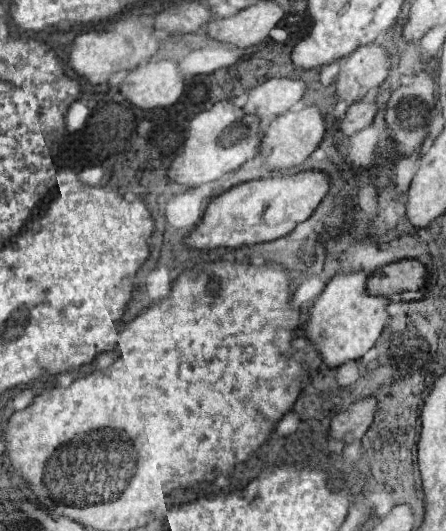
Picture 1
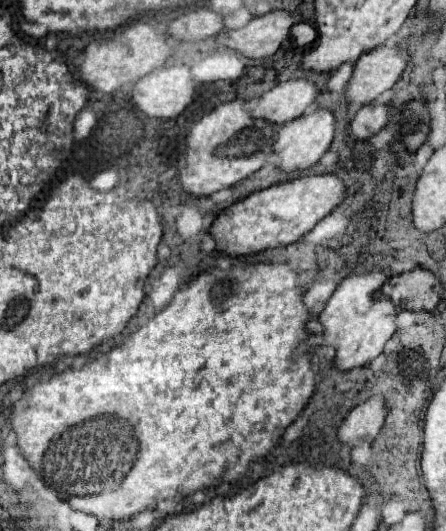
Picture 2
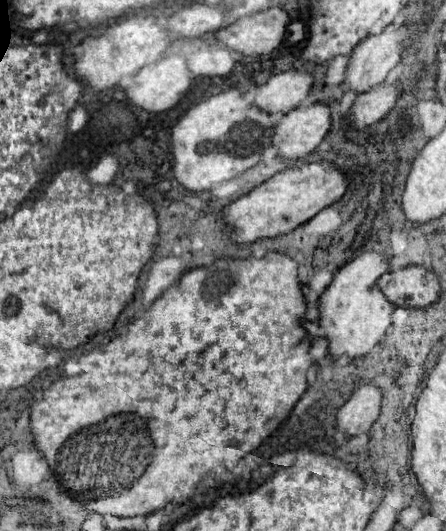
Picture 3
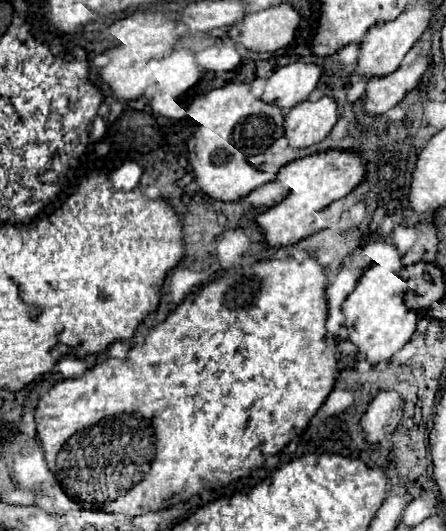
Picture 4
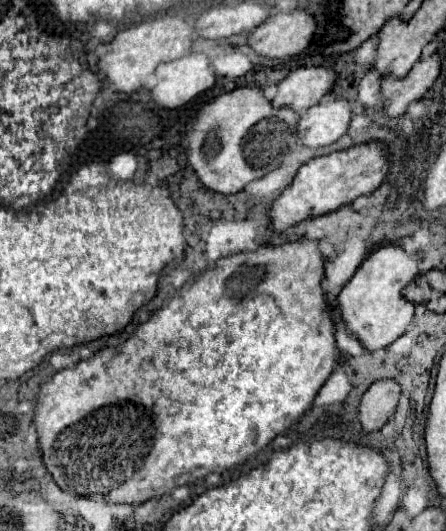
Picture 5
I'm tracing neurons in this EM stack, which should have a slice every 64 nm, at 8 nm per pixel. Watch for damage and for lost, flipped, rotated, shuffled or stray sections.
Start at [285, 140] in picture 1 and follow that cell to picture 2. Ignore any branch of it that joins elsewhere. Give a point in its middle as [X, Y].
[300, 144]

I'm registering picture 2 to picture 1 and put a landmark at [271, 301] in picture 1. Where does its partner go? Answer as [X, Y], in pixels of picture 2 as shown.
[275, 311]

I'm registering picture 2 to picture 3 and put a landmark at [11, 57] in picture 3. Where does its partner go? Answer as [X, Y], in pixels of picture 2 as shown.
[21, 61]

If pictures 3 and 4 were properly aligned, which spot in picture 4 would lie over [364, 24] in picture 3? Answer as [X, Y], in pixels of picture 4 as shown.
[366, 21]

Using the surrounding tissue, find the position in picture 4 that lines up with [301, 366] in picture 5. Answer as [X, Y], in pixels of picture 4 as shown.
[309, 373]

